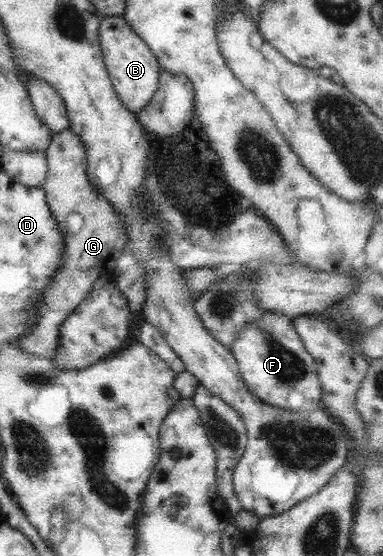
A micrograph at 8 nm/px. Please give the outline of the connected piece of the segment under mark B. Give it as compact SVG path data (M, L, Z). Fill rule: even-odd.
M123 16L102 17L99 21L100 51L113 90L123 105L134 113L141 112L159 89L159 75L163 69L149 46L139 37Z

